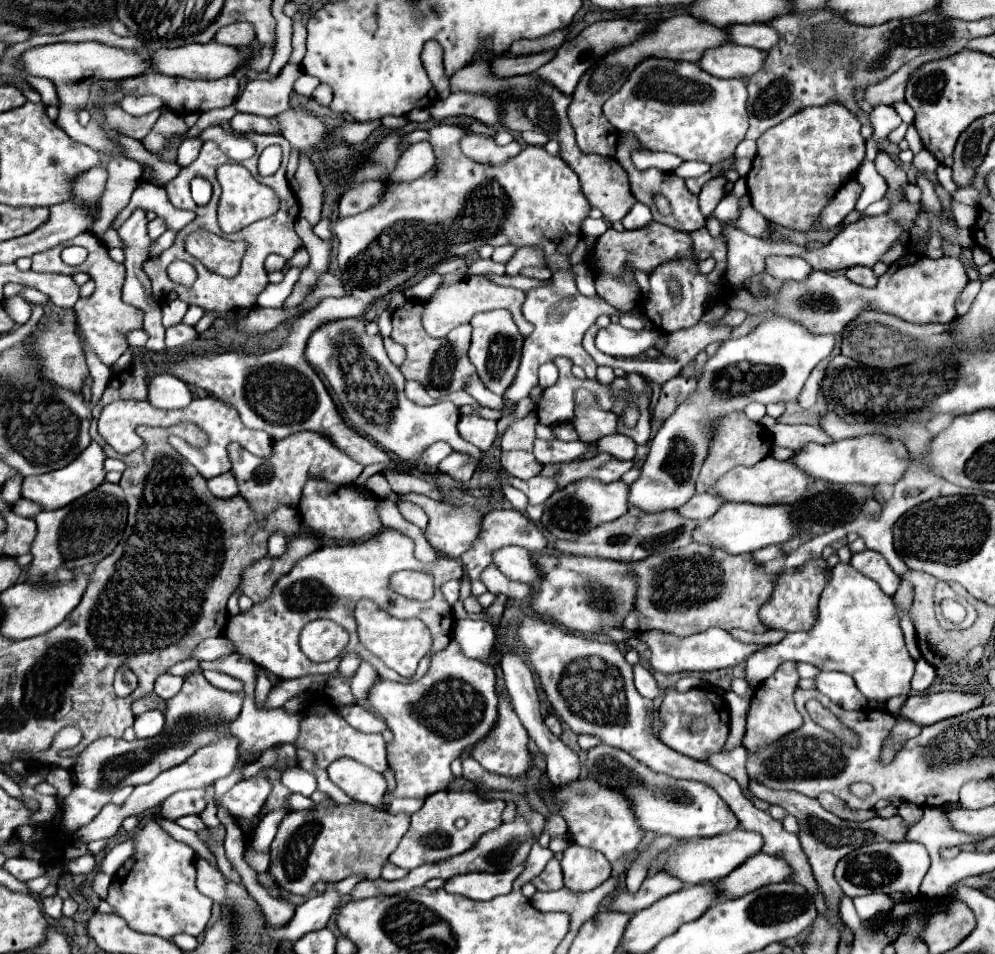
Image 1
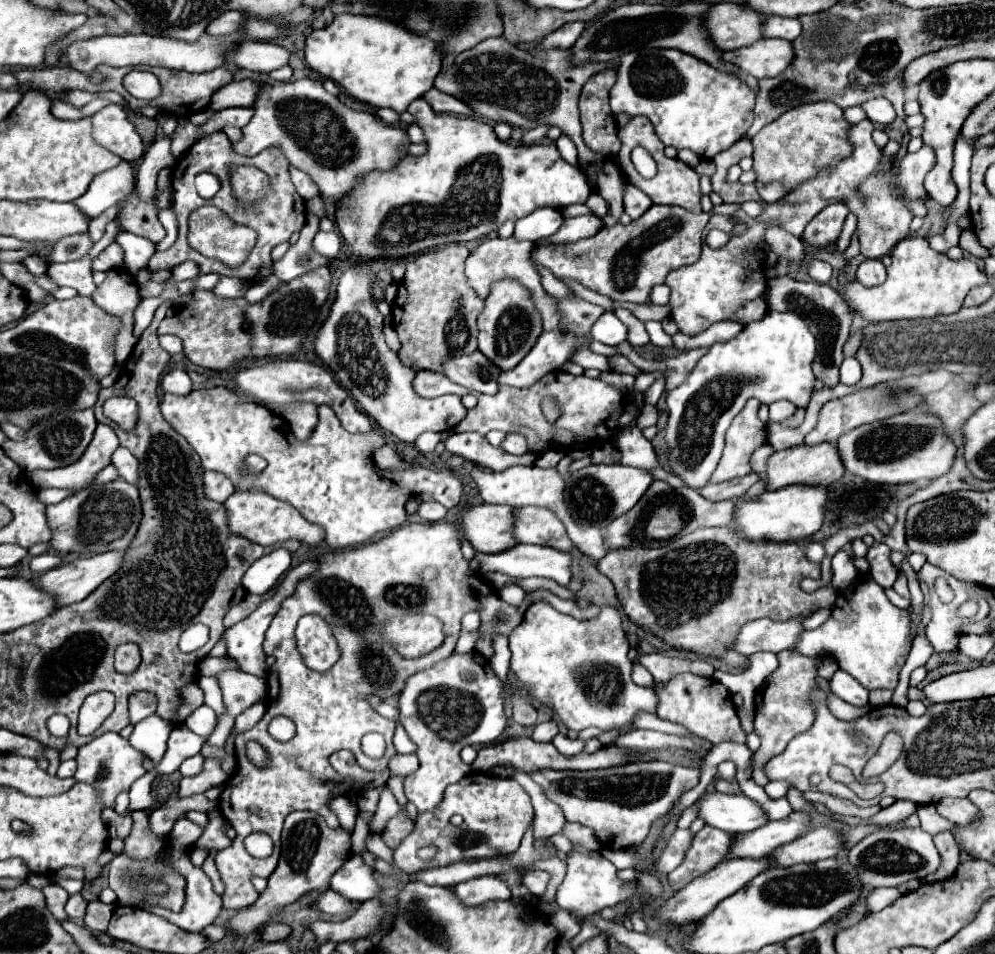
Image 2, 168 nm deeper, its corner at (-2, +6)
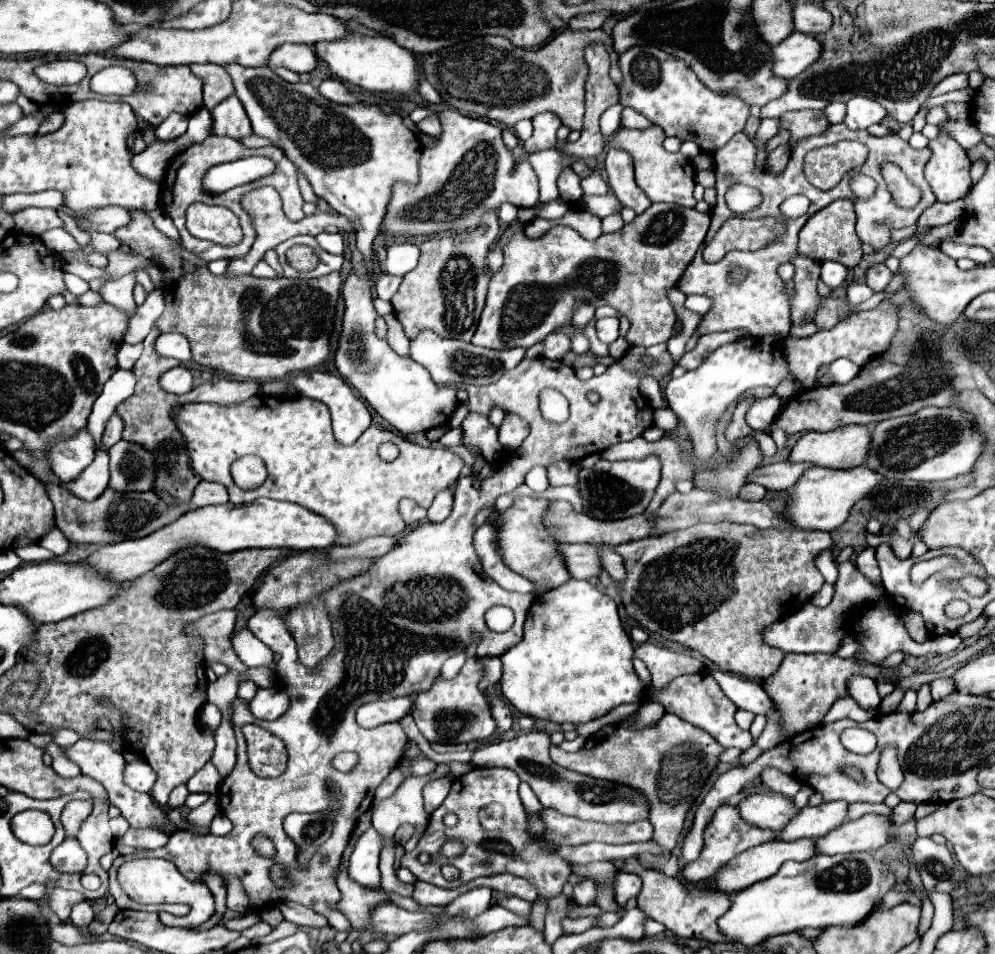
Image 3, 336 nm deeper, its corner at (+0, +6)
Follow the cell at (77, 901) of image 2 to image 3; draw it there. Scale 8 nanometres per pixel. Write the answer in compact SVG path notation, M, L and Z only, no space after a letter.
M80 902L72 908L72 914L70 914L70 922L78 928L86 928L90 922L94 920L94 910L88 902Z

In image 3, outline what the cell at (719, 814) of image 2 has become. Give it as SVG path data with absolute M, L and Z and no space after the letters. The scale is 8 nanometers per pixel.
M780 792L748 796L744 802L738 804L738 810L746 822L758 828L770 828L776 832L782 830L786 822L790 822L800 812L794 800Z

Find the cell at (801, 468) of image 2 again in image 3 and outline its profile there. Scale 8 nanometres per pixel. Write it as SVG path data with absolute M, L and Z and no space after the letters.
M856 424L840 426L838 430L832 430L832 432L806 432L796 442L796 446L792 448L790 462L808 462L814 466L848 470L848 468L864 464L864 458L868 456L870 442L872 442L872 432L870 432L868 424L864 424L864 426L856 426Z

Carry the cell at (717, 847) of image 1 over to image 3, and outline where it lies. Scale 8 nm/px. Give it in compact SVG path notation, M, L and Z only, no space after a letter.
M824 802L816 808L802 808L800 814L778 832L780 840L820 838L848 820L848 802Z

